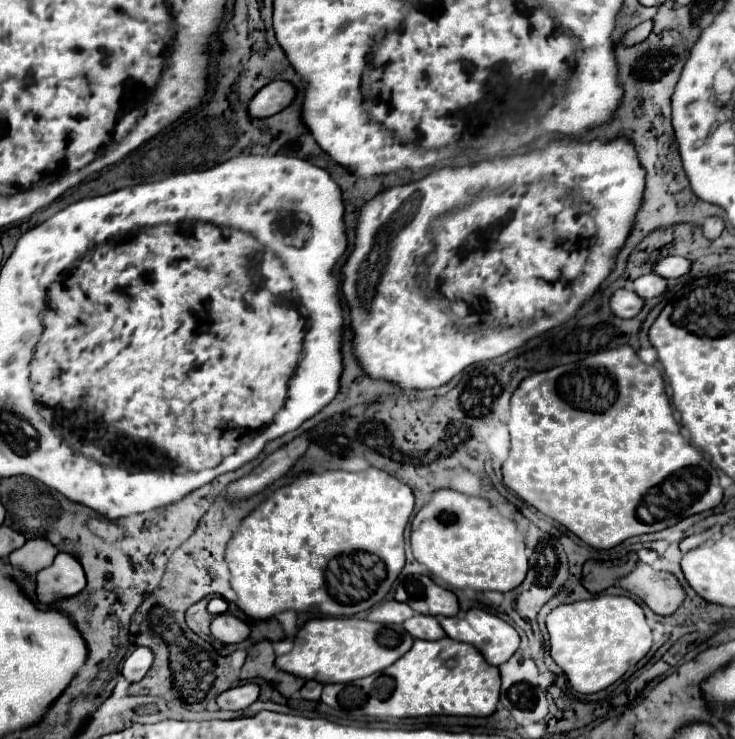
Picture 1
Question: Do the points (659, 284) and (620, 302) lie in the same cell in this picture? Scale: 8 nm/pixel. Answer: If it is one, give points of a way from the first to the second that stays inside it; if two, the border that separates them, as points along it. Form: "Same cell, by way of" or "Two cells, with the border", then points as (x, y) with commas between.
Two cells, with the border (630, 286), (634, 289), (635, 293), (638, 293), (638, 296), (641, 296), (643, 299), (646, 300)

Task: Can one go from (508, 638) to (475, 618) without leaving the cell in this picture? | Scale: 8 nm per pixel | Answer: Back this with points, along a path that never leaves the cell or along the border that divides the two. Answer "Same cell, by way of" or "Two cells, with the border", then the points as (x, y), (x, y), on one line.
Same cell, by way of (496, 622), (482, 624)

